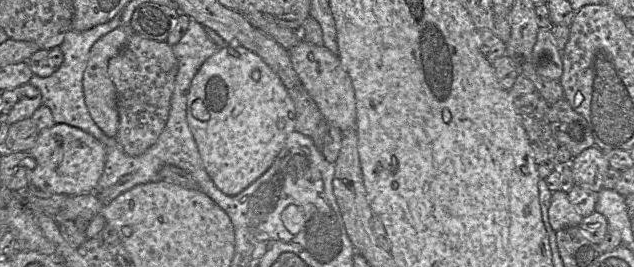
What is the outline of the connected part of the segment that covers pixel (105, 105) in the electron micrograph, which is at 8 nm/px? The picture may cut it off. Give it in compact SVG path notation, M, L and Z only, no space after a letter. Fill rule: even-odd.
M129 24L122 25L98 39L89 52L89 59L83 76L85 103L96 125L108 137L116 137L119 127L116 88L108 75L108 64L112 57L120 53L129 37L134 33Z

